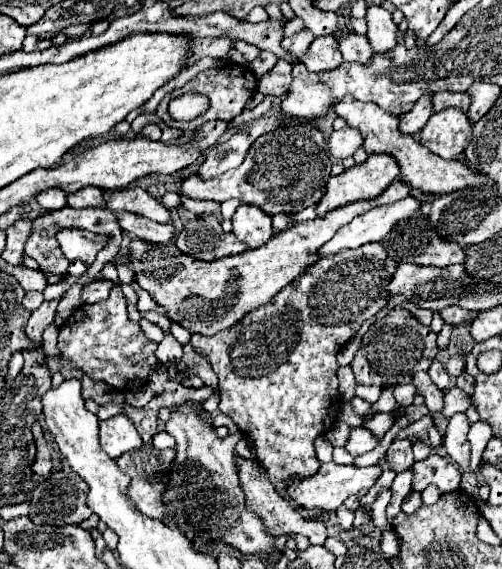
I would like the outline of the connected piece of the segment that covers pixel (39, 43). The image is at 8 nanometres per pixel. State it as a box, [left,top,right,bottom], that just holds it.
[22,36,52,52]

